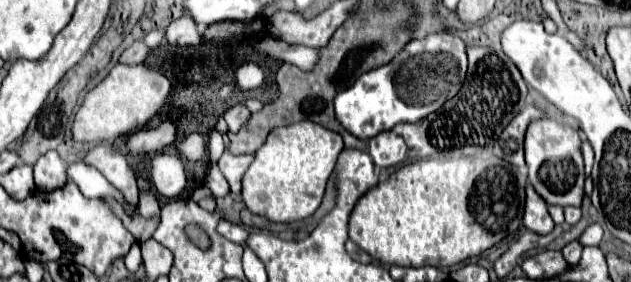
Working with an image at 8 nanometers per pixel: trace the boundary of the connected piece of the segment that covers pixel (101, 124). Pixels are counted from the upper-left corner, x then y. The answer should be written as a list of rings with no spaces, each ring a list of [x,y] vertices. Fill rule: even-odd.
[[[118,63],[108,77],[98,83],[84,99],[80,111],[76,113],[72,133],[76,141],[108,141],[130,131],[142,129],[160,109],[166,105],[170,95],[170,81],[146,67],[144,63],[138,65],[122,65]]]

